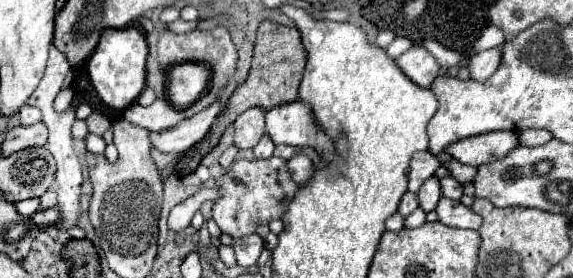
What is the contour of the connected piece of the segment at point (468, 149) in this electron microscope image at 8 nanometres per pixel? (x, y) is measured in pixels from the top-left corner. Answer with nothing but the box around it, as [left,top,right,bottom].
[446,130,518,166]

